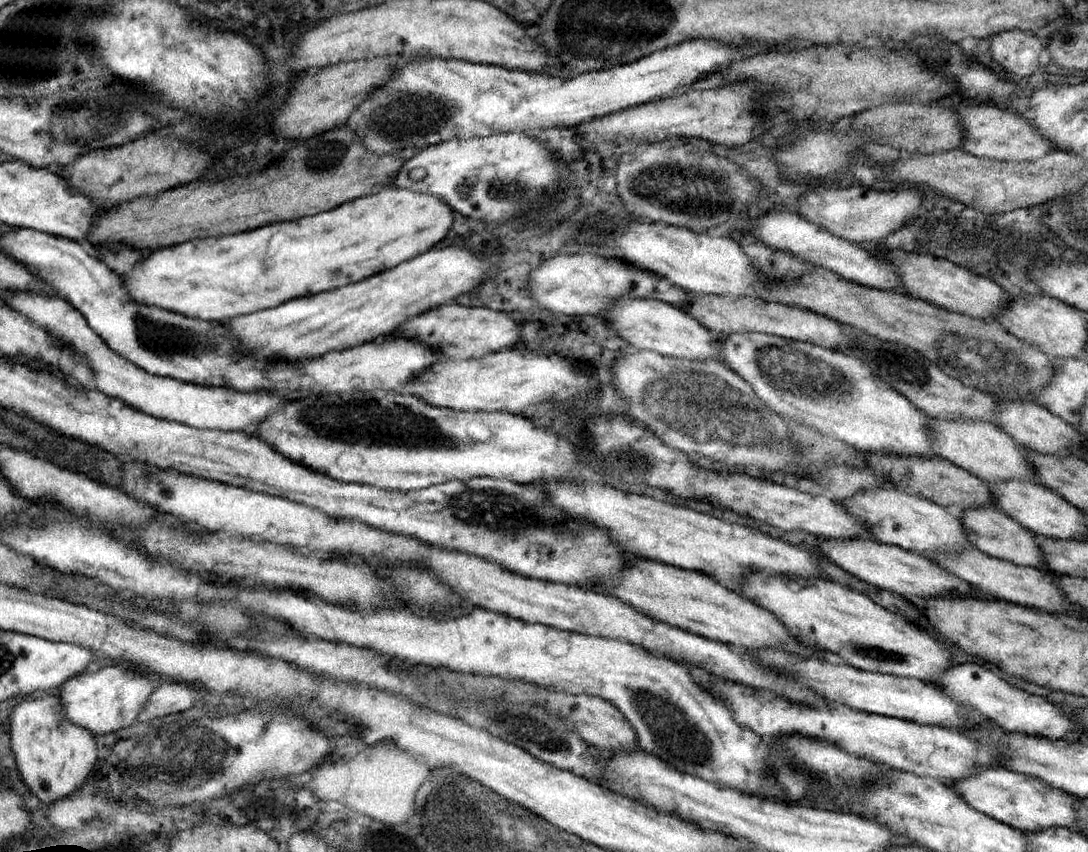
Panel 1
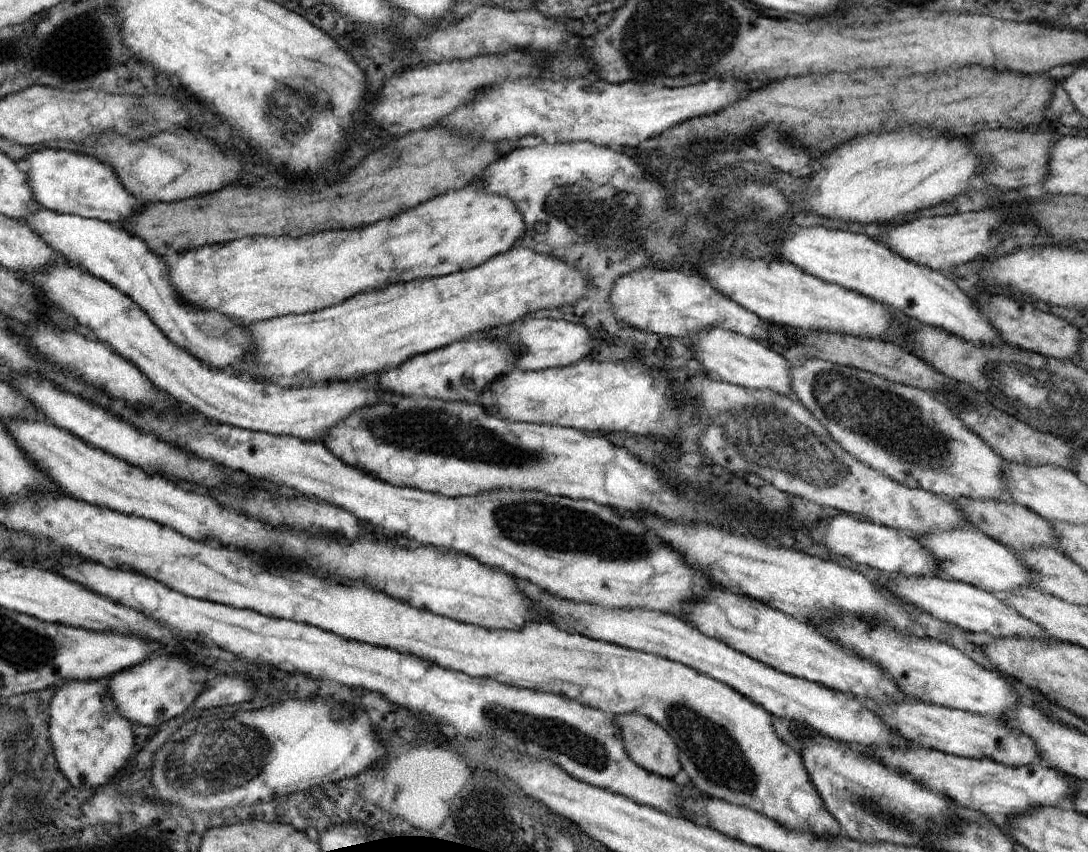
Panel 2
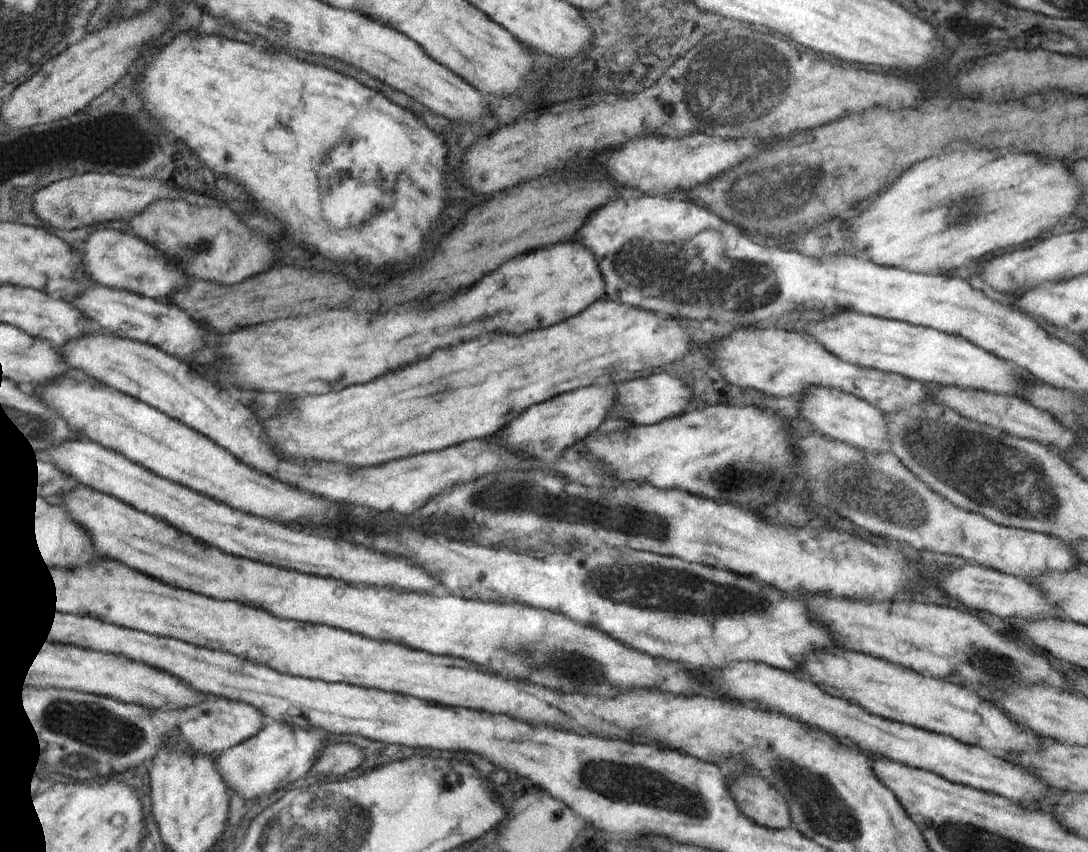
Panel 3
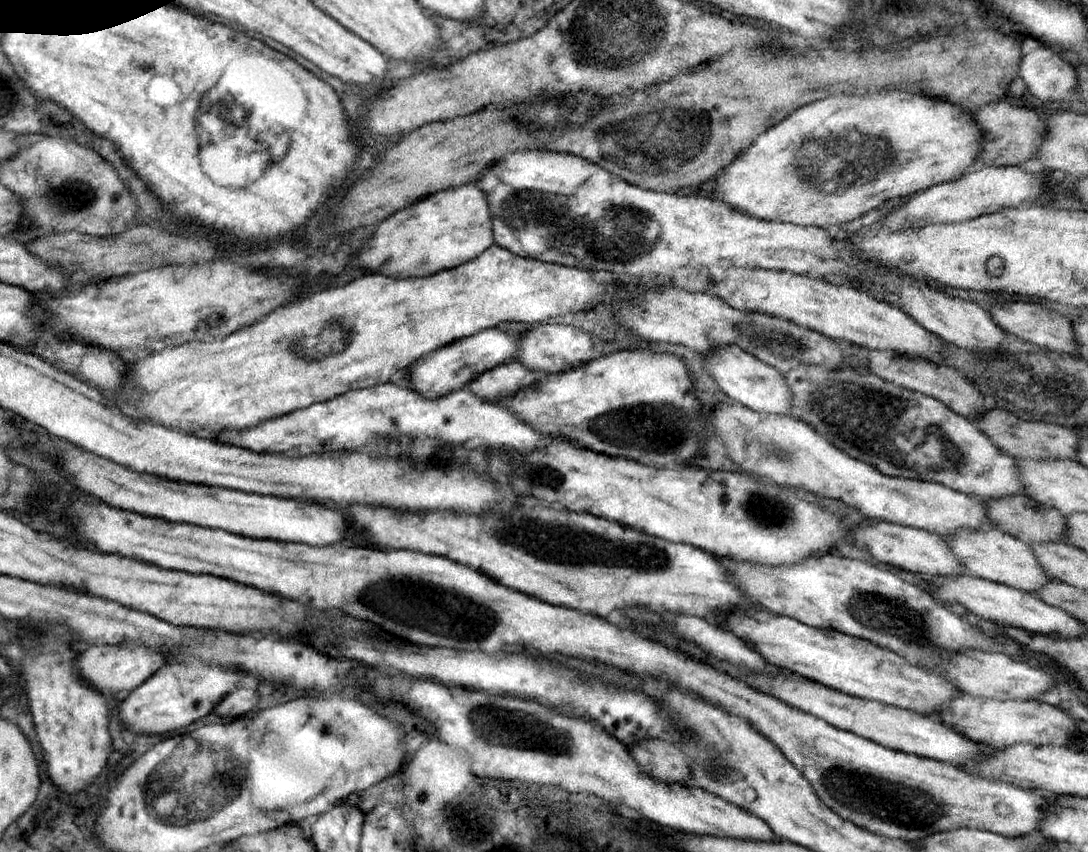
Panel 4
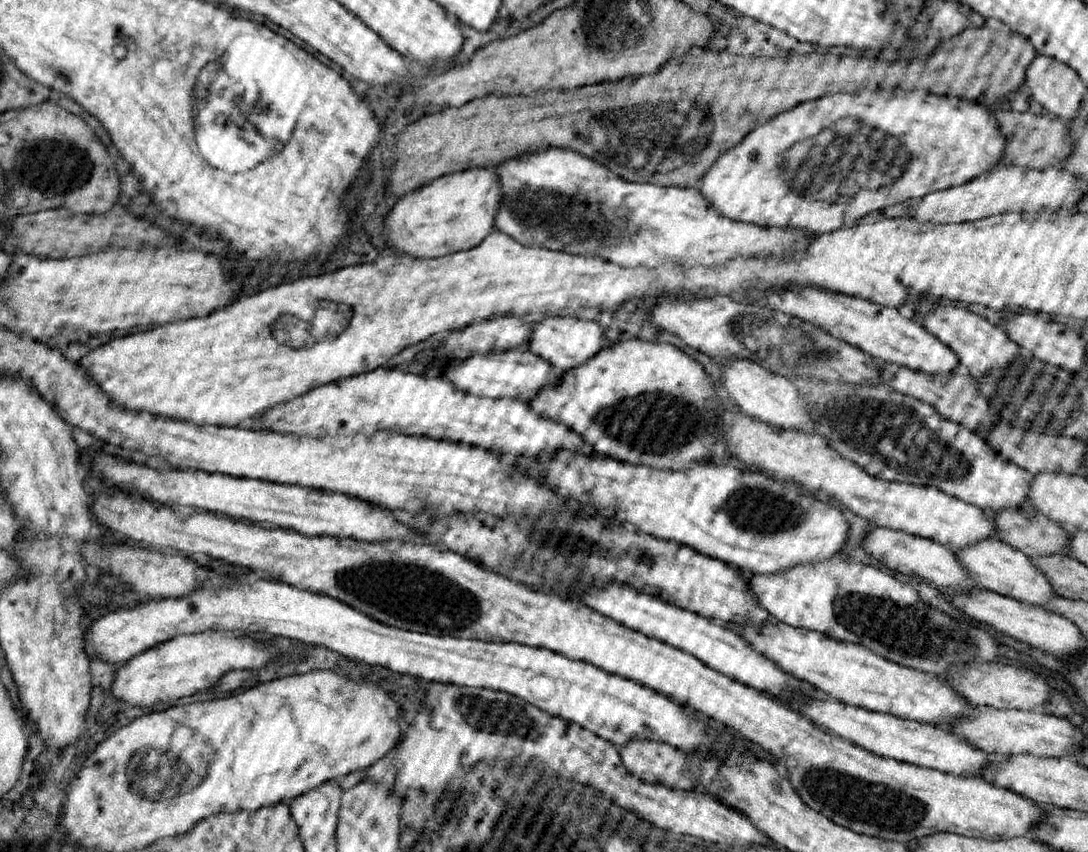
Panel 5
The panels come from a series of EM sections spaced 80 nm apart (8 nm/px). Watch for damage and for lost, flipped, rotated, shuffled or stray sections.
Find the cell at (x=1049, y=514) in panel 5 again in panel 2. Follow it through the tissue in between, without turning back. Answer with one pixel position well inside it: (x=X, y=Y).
(x=1057, y=494)

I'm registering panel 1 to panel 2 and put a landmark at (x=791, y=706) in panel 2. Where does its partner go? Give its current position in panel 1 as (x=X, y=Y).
(x=750, y=683)

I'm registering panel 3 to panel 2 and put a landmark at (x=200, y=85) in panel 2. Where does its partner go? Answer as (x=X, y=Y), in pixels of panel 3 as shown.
(x=264, y=163)

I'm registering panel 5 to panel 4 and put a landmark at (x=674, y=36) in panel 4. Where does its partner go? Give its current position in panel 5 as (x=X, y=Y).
(x=677, y=32)

